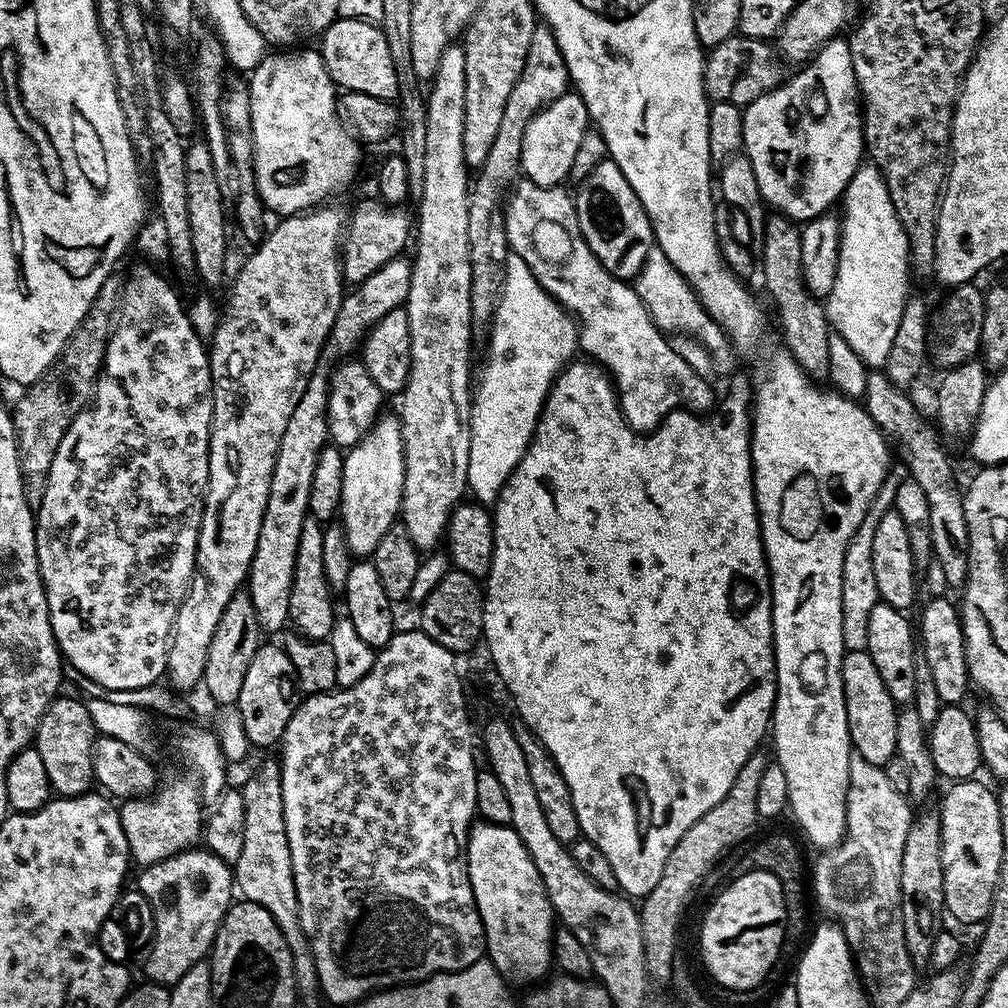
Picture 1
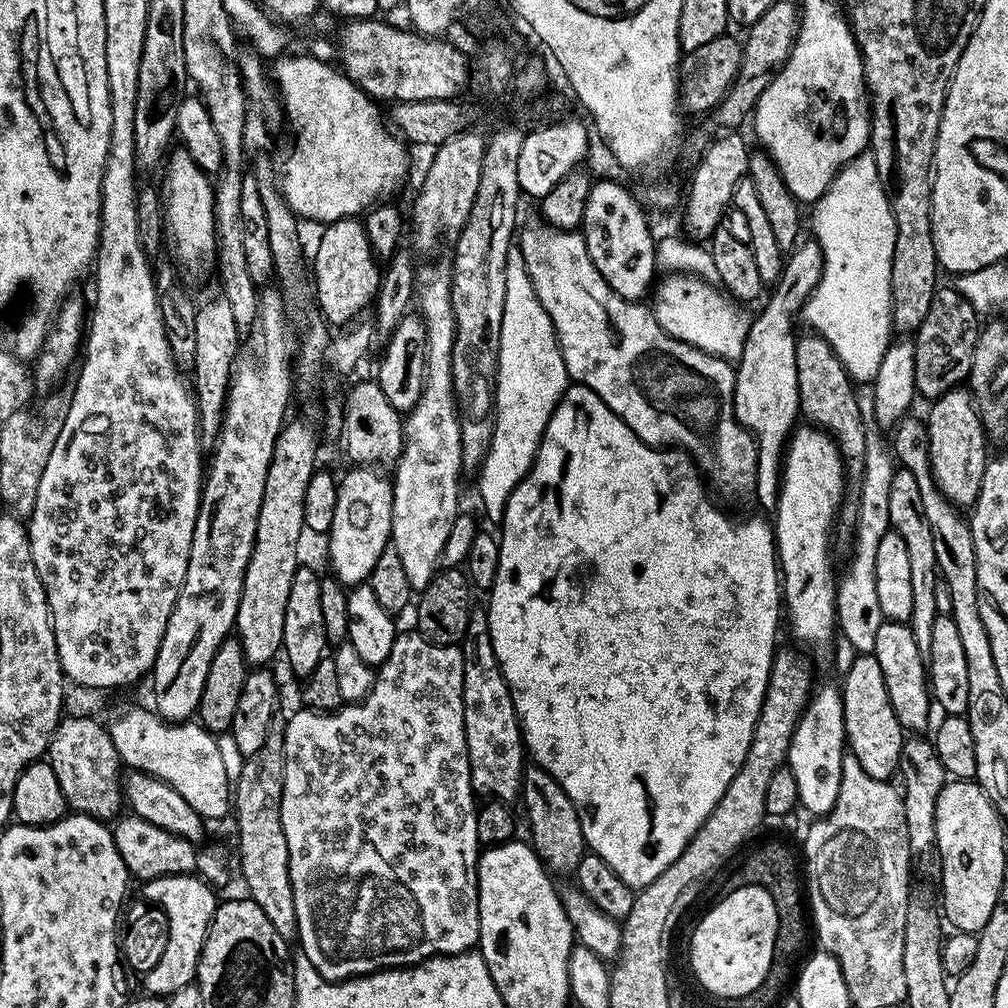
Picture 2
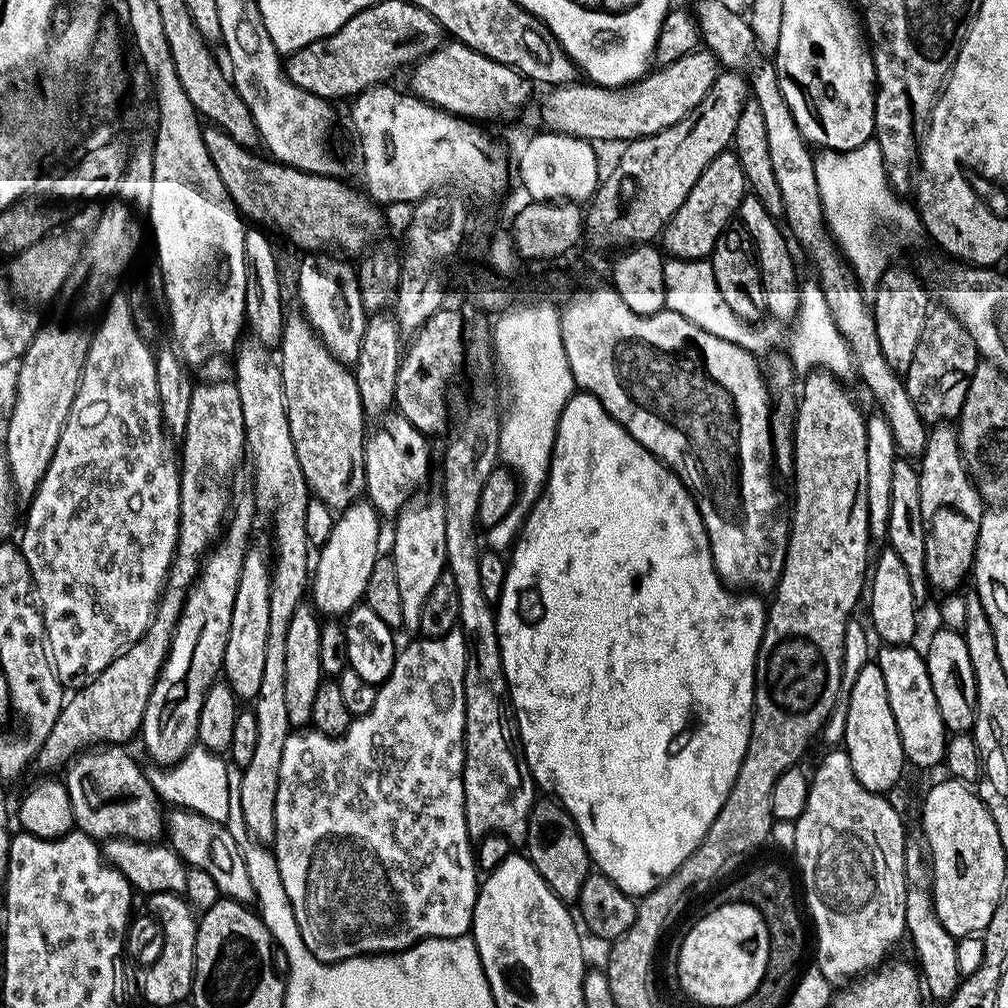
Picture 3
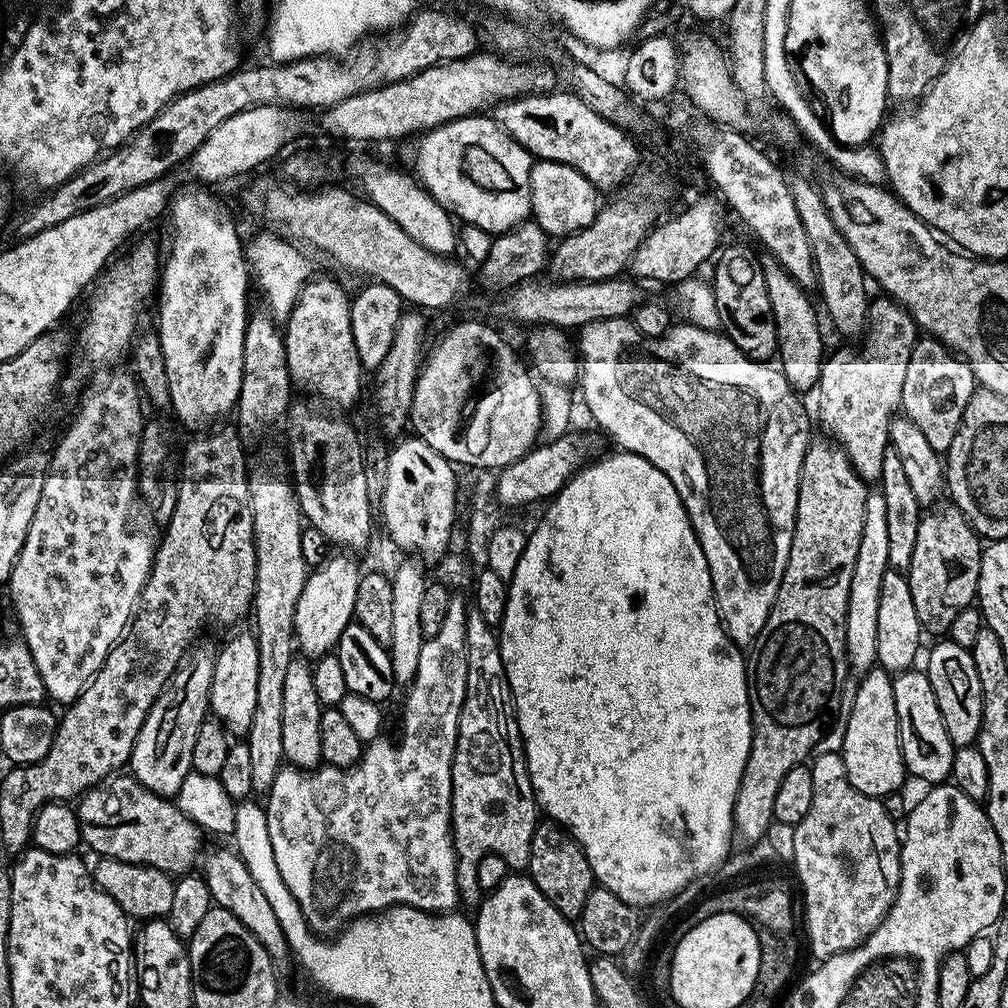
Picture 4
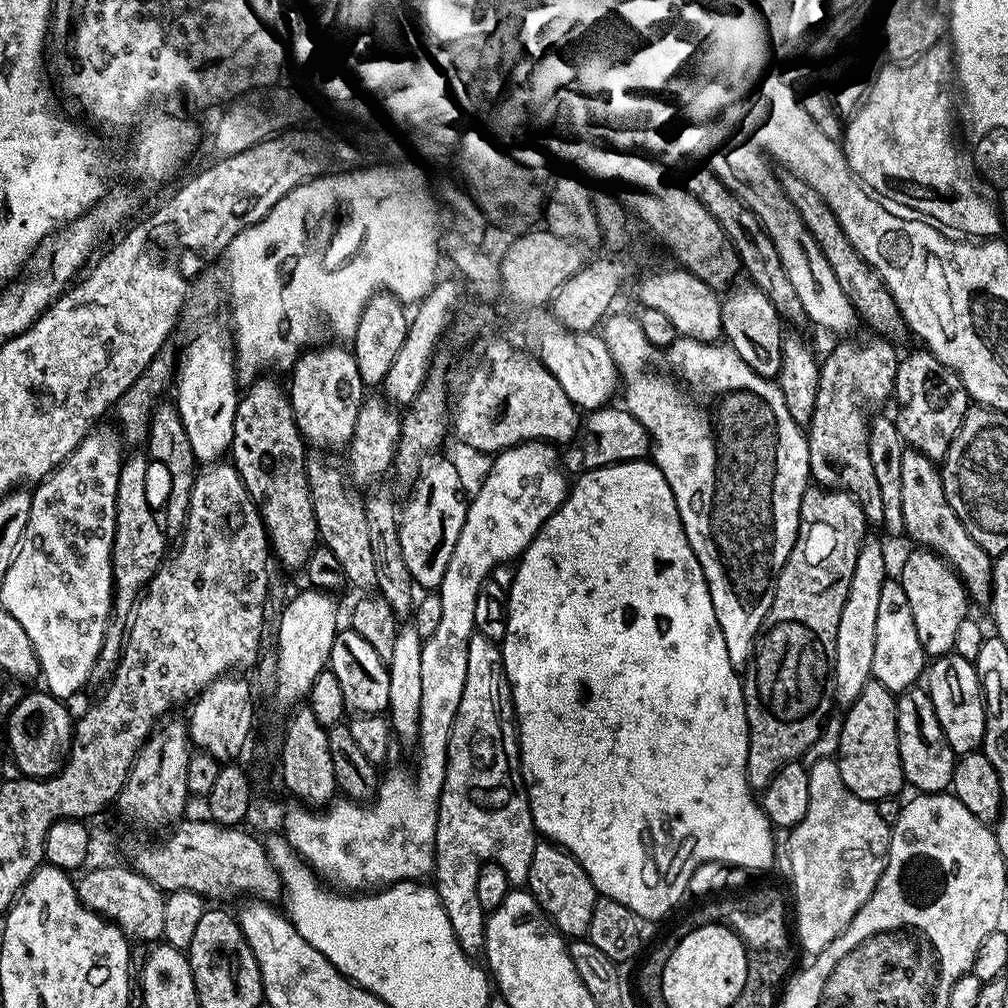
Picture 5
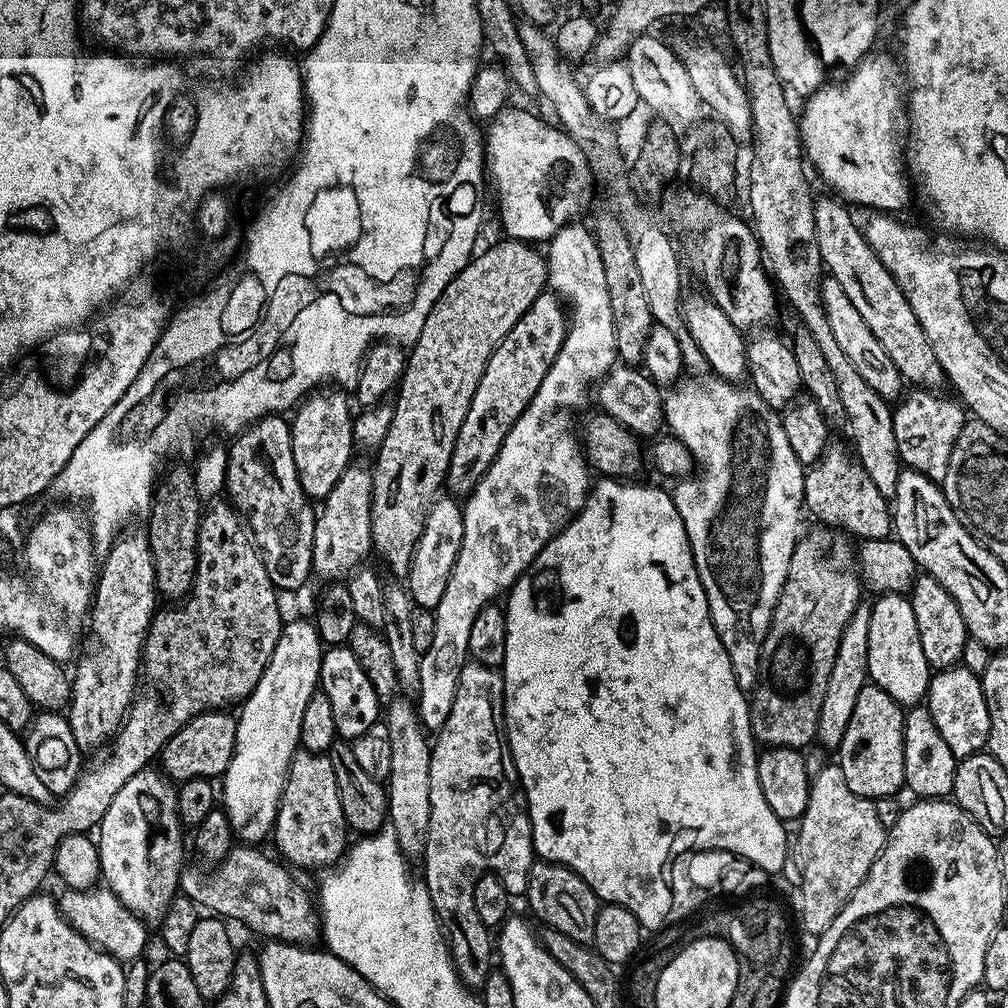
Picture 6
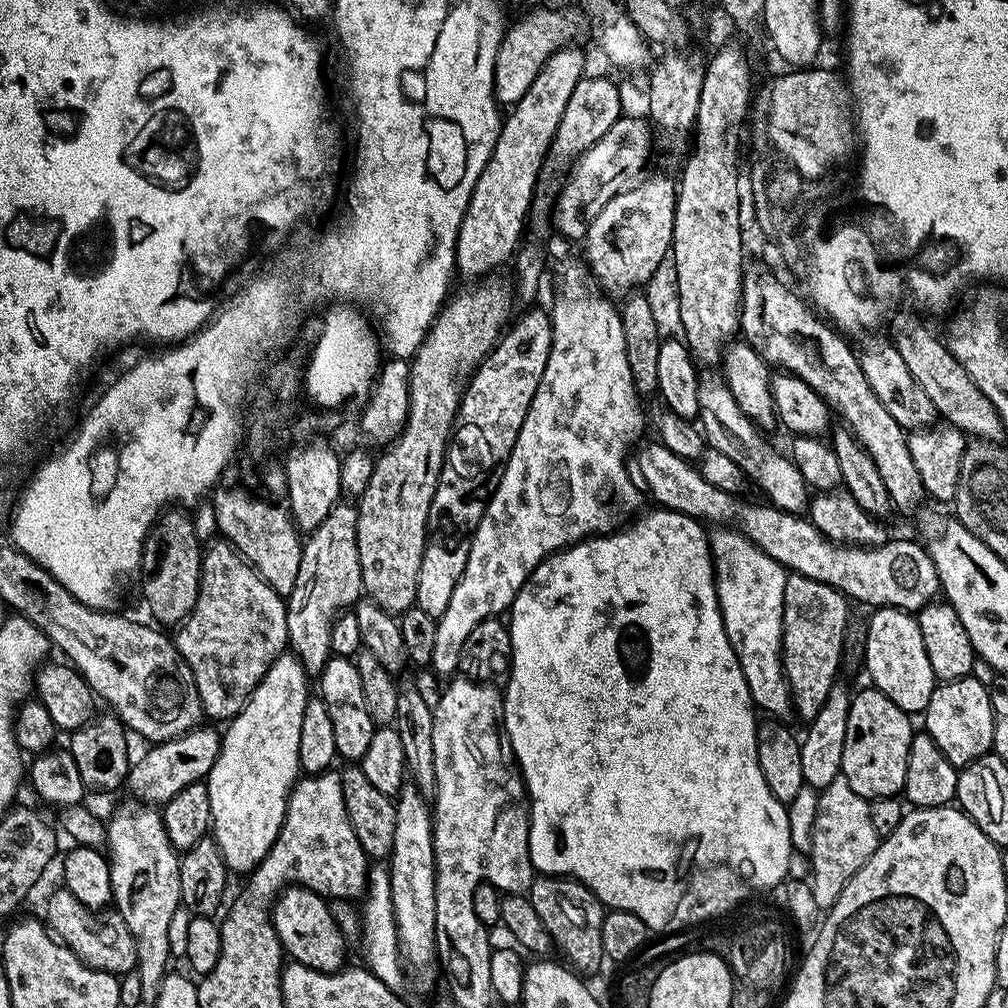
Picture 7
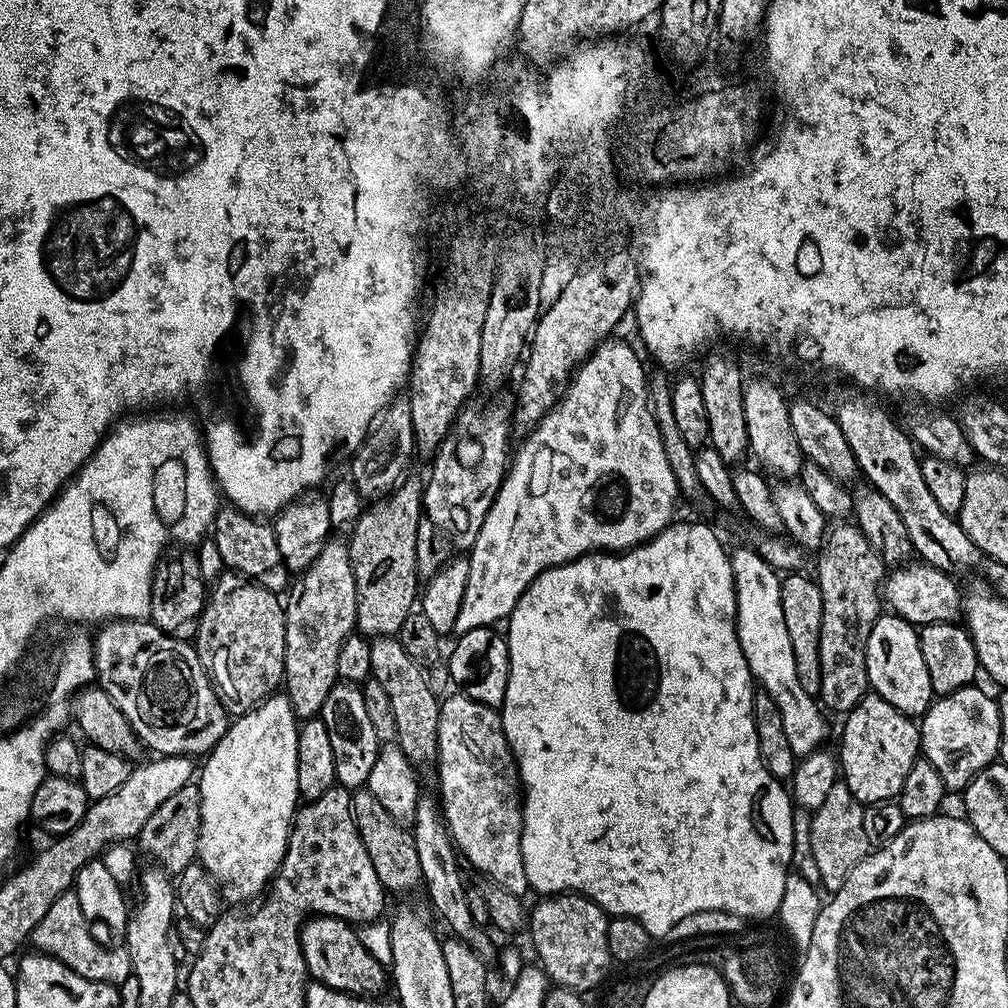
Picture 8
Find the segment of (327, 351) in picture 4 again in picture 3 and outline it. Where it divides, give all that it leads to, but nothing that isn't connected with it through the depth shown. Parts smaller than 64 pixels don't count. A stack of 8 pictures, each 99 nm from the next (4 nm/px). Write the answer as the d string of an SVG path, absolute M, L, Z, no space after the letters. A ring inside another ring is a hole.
M308 254L300 264L296 286L300 290L302 311L320 335L328 351L341 362L355 361L359 354L368 316L362 302L360 281L355 267L352 268L339 255Z

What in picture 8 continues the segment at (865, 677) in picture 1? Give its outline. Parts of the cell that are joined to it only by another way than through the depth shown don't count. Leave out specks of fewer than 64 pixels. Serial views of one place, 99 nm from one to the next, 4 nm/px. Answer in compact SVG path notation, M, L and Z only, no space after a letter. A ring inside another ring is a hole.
M875 694L864 696L843 720L838 763L843 783L850 786L850 794L863 805L896 800L906 782L906 774L910 774L910 766L921 755L917 721Z

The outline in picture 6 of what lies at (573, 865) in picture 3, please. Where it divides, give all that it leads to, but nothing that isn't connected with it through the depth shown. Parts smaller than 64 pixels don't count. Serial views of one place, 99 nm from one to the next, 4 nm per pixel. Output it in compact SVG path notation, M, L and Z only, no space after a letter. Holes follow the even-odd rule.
M533 859L526 899L533 914L541 920L541 925L562 930L562 934L574 938L574 942L591 945L594 938L594 918L598 918L602 904L597 900L594 890L590 890L588 883L574 870L564 864L553 864L550 860Z

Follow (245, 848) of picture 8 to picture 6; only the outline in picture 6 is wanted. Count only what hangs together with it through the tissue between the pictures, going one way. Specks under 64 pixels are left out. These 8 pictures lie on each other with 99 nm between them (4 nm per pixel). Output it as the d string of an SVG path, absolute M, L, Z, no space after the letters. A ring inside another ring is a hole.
M292 620L283 625L278 646L274 646L274 654L258 682L258 686L247 700L243 701L236 721L236 741L234 754L230 758L230 766L225 770L222 783L222 807L230 818L230 826L235 839L256 846L259 840L269 839L276 827L276 815L280 809L280 799L284 793L284 783L288 777L288 767L292 755L301 747L300 731L302 730L302 713L306 710L306 702L318 691L320 683L320 658L322 641L315 623L304 620Z

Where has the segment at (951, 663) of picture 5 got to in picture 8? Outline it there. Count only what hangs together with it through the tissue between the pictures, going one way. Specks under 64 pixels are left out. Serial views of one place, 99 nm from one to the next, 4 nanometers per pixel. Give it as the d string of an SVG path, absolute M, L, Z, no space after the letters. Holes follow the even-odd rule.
M976 687L960 688L948 696L933 699L928 711L918 720L923 759L938 770L948 790L963 790L1000 755L1000 705Z

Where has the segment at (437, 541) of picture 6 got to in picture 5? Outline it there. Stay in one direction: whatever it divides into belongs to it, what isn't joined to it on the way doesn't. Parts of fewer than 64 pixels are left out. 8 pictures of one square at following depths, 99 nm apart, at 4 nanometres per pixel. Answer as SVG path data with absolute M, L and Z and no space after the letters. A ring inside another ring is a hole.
M440 460L429 468L427 465L415 484L416 489L399 517L402 555L415 587L436 590L446 574L446 566L450 566L454 546L458 546L458 534L462 534L469 501L466 496L464 500L464 484L460 481L459 470L448 460Z

